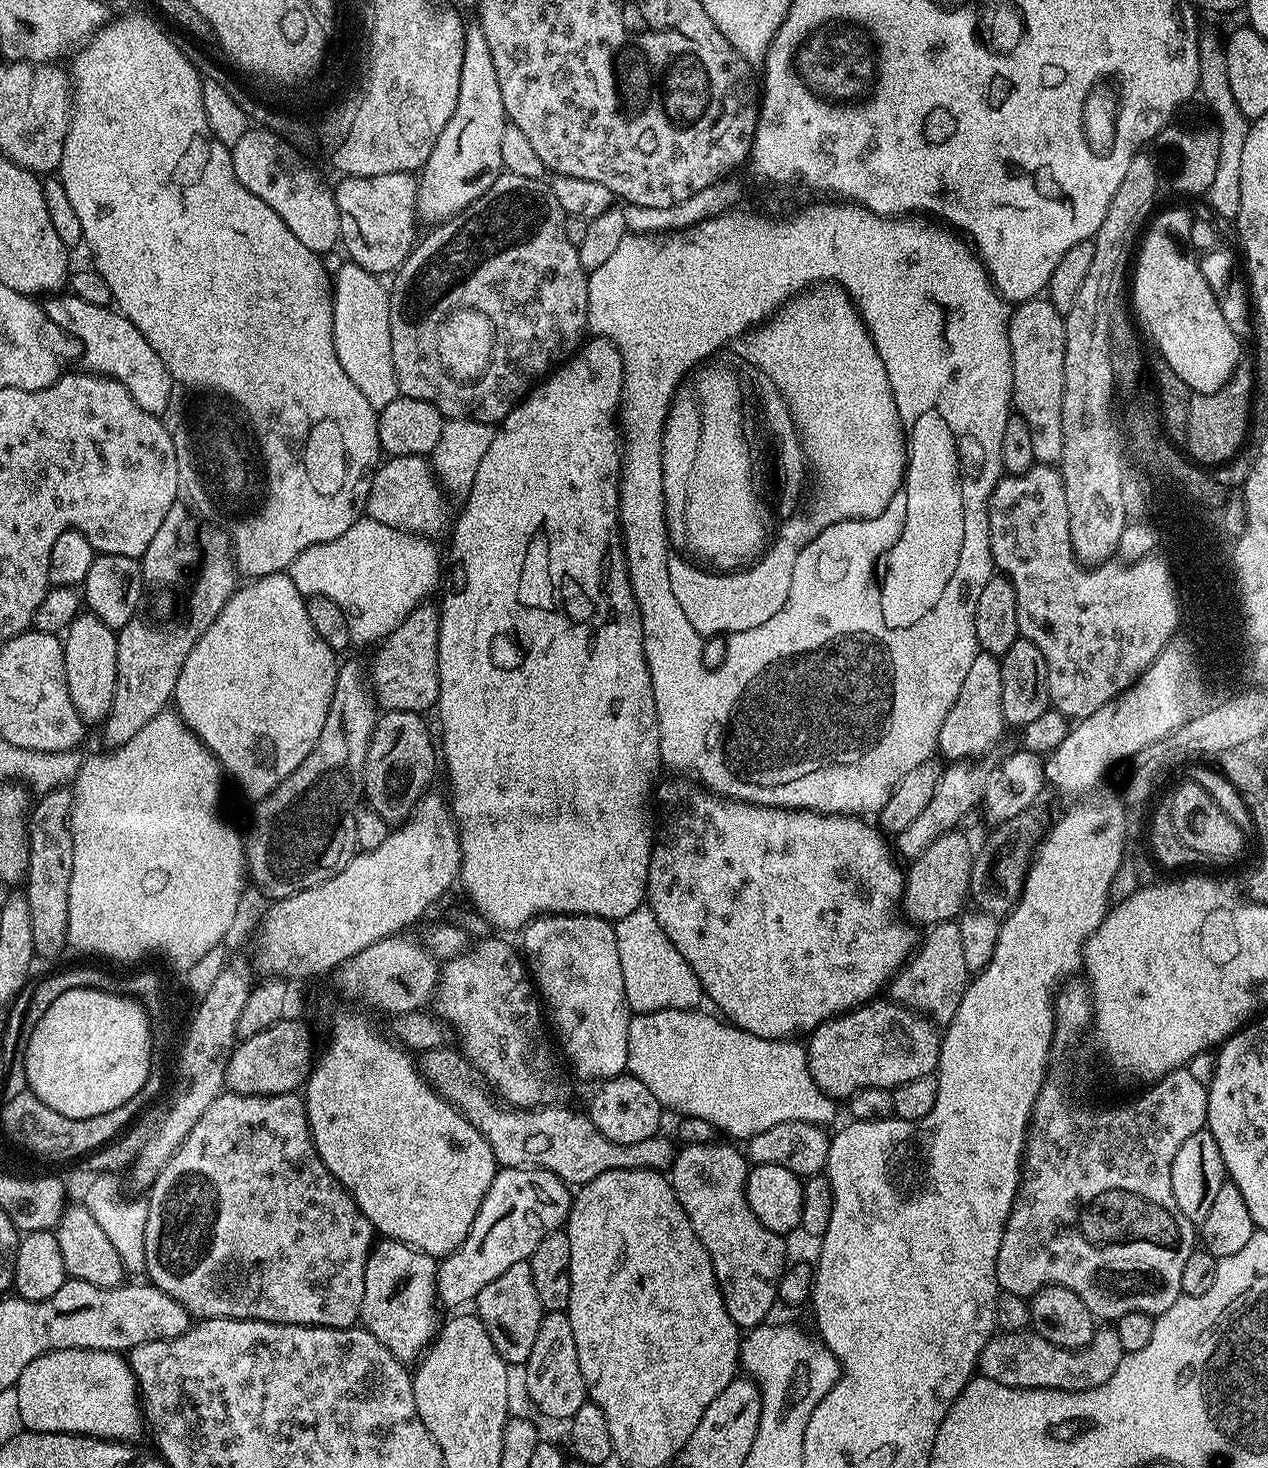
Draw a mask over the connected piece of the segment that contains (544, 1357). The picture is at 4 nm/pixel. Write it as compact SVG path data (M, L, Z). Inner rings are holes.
M567 1311L545 1312L542 1322L538 1326L538 1338L534 1338L534 1350L530 1350L528 1363L523 1365L524 1388L532 1399L532 1404L544 1416L552 1420L571 1421L574 1414L578 1414L578 1406L588 1400L588 1387L582 1378L582 1366L578 1366L578 1346L574 1346L574 1330L570 1330L570 1318Z

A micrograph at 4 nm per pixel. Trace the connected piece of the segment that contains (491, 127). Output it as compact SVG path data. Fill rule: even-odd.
M472 26L464 34L464 53L458 79L454 84L454 103L448 114L448 121L430 150L429 158L418 172L416 186L416 210L421 221L447 221L453 214L459 213L461 208L472 204L488 189L489 182L496 179L501 171L500 131L504 128L506 117L502 106L502 96L498 90L498 82L494 74L494 64L490 58L486 38L478 26Z

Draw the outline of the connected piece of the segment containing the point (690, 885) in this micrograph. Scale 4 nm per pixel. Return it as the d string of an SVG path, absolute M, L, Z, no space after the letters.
M684 779L688 780L668 780L665 784L663 781L658 788L658 812L664 815L664 821L661 824L659 821L652 845L646 904L651 908L654 918L658 918L662 930L666 930L666 938L674 942L678 954L682 954L690 970L694 970L701 993L716 1003L715 1011L749 1036L786 1040L800 1038L803 1032L804 1035L810 1034L819 1024L825 1024L832 1017L843 1016L845 1012L853 1012L861 1004L877 999L883 993L880 991L883 988L885 991L896 973L908 963L908 957L918 944L918 936L912 933L913 925L898 915L904 894L905 873L902 868L900 872L896 865L897 857L889 841L888 844L884 841L885 833L875 823L867 824L867 819L858 816L750 804L747 800L718 796L695 779Z

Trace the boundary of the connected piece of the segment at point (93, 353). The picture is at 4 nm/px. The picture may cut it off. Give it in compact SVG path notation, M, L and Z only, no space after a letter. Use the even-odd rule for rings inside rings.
M52 294L43 301L44 315L49 325L69 332L84 347L84 360L91 371L122 382L130 390L130 398L142 406L151 416L163 417L172 392L171 374L162 358L154 354L150 342L115 307L94 306L82 302L71 294Z

